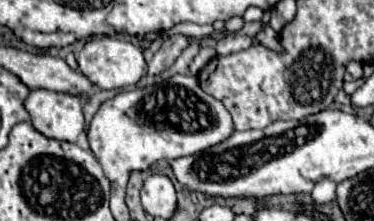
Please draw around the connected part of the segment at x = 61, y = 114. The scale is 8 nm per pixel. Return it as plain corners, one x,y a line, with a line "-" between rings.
34,89
24,107
30,113
32,125
46,137
74,143
84,131
82,97
78,95

